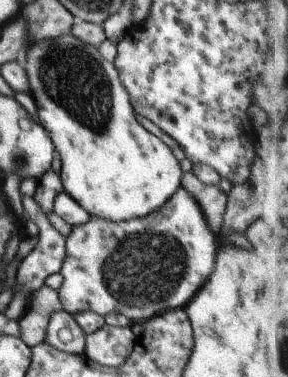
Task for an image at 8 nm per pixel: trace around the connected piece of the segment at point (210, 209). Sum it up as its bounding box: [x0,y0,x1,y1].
[181,171,228,236]

